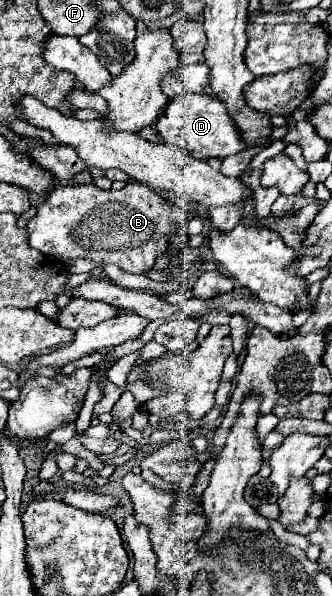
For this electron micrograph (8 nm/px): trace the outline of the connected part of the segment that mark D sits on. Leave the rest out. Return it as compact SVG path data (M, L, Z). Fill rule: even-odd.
M186 92L180 98L172 100L162 116L156 122L156 130L162 136L164 142L178 146L180 150L186 150L188 154L194 154L200 160L206 158L226 158L230 154L236 154L244 150L244 142L240 140L238 128L232 118L226 112L226 106L218 102L218 98L202 94L202 92Z

